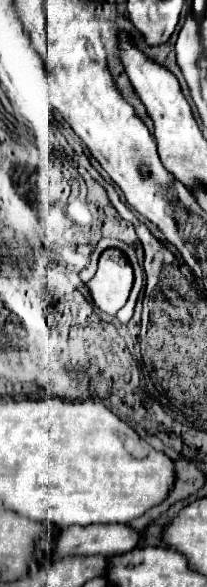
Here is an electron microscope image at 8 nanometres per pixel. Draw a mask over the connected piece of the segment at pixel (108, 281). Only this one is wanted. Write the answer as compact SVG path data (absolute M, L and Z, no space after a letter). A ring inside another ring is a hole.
M106 249L100 255L96 275L86 283L94 305L108 315L114 315L128 299L132 289L132 267L120 249Z

